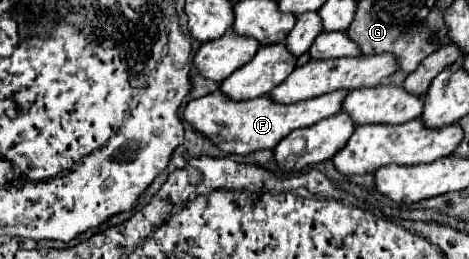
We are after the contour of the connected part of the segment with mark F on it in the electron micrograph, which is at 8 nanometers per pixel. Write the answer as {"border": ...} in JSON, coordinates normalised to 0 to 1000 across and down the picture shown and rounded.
{"border":[[[458,351],[437,375],[403,390],[390,421],[390,459],[420,514],[429,514],[454,560],[463,560],[475,591],[531,598],[539,583],[582,575],[625,498],[659,490],[714,444],[719,421],[727,421],[727,375],[736,375],[736,359],[701,359],[701,375],[672,375],[625,405],[591,405],[574,382],[574,367],[531,390],[493,390],[475,359]]]}

